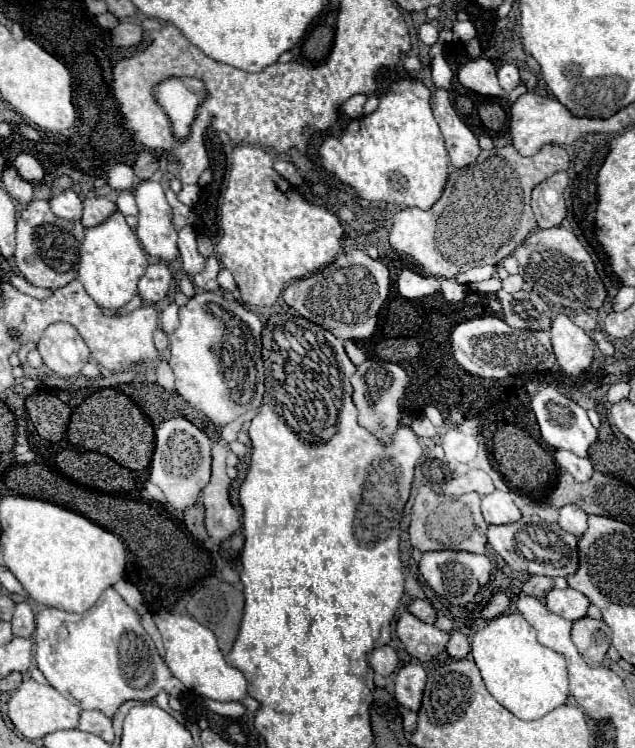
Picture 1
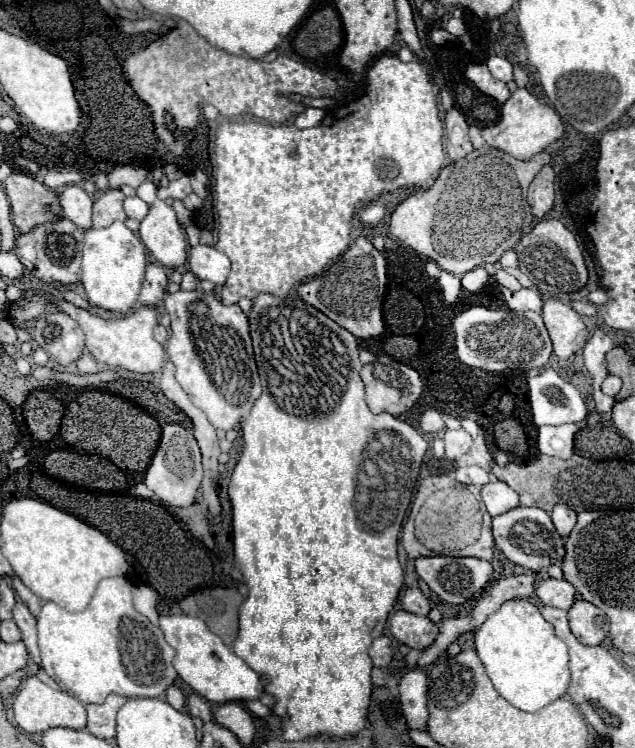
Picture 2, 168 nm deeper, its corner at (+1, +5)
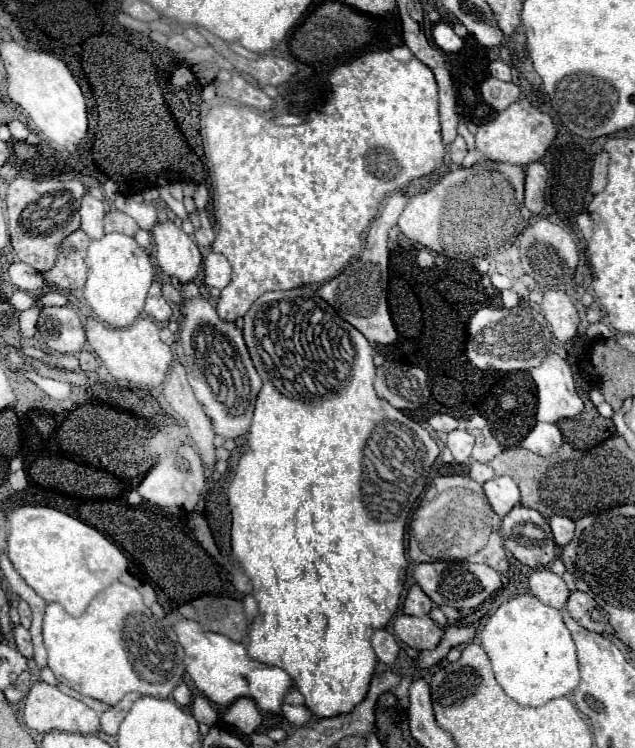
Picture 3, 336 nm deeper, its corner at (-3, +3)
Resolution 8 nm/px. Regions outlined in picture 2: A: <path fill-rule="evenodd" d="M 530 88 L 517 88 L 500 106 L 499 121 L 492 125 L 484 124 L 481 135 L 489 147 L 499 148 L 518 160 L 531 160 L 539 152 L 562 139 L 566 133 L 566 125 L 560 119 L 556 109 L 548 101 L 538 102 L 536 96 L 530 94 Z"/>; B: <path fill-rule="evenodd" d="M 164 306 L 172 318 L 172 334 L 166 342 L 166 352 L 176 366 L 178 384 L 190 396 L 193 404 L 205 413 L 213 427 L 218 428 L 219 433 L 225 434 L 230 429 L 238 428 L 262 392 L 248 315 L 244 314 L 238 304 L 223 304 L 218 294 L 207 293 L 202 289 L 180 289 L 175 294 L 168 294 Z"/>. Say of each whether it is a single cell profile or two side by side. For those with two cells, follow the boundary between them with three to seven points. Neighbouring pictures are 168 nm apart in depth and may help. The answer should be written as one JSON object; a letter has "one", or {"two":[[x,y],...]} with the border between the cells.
{"A":"one","B":"one"}

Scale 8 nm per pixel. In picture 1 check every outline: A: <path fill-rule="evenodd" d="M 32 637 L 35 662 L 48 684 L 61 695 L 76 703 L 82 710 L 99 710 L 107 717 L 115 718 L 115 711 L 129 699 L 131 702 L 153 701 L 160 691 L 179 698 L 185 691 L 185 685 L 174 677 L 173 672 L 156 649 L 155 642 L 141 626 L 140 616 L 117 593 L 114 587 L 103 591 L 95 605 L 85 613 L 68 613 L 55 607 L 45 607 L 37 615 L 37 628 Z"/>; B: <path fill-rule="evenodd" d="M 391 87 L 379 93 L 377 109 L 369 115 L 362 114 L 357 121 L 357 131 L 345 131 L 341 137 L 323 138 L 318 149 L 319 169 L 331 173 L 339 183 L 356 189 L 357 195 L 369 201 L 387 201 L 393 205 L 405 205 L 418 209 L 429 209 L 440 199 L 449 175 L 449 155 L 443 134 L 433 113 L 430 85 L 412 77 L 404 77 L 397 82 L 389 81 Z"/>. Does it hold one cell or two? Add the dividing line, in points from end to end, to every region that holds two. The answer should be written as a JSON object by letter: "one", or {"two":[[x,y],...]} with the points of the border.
{"A":"one","B":"one"}

